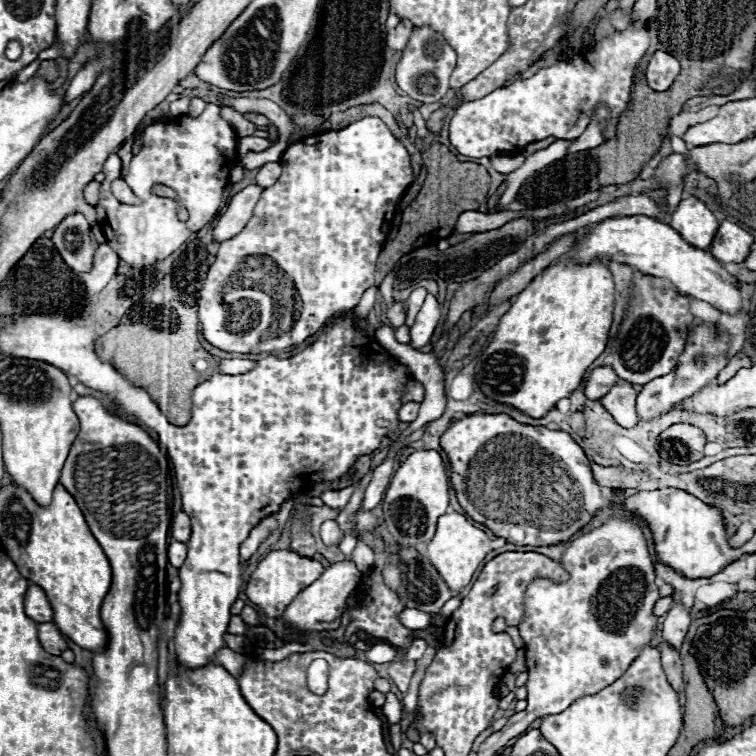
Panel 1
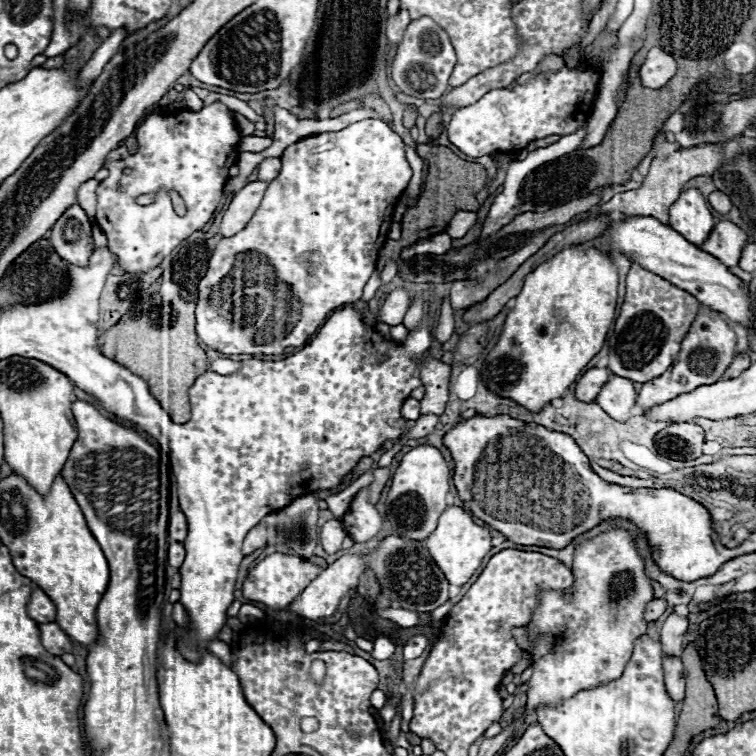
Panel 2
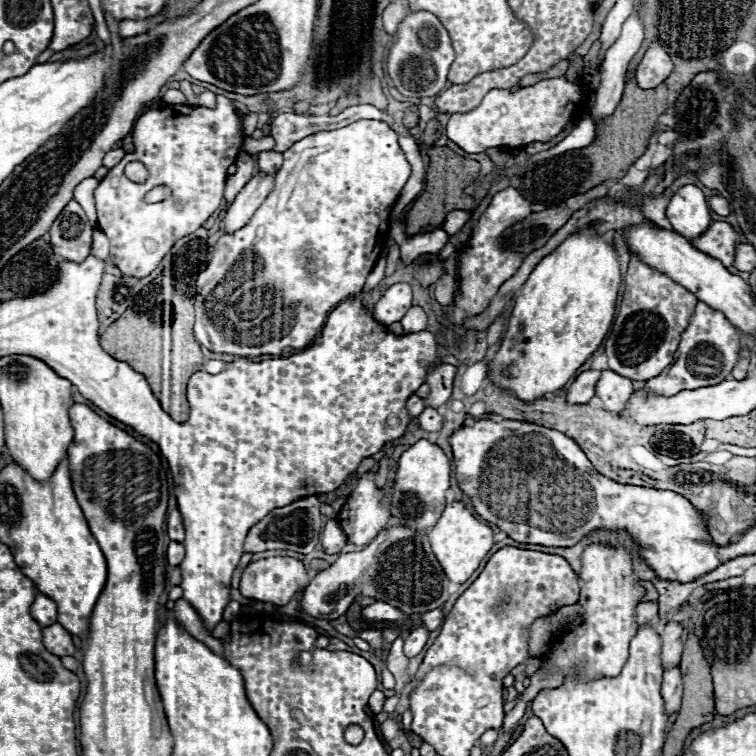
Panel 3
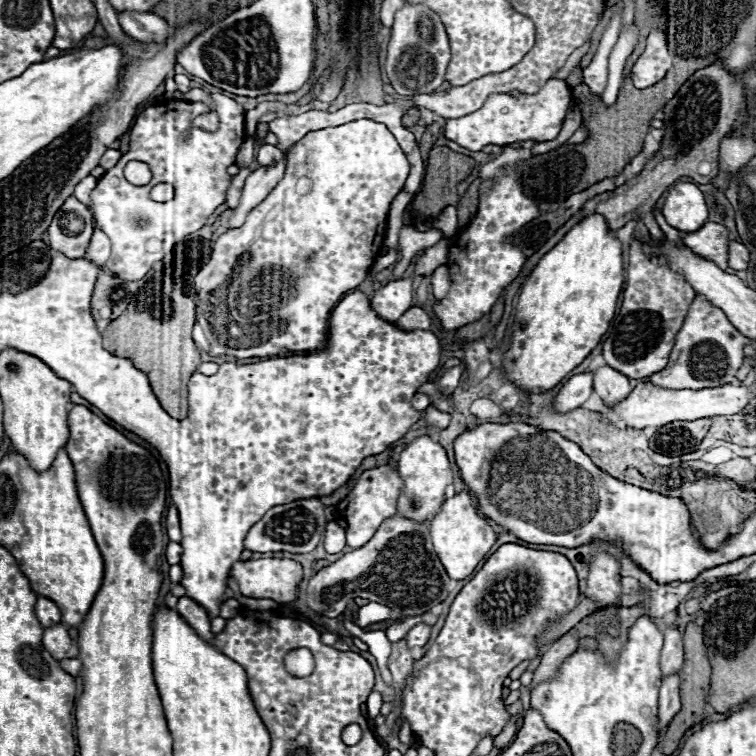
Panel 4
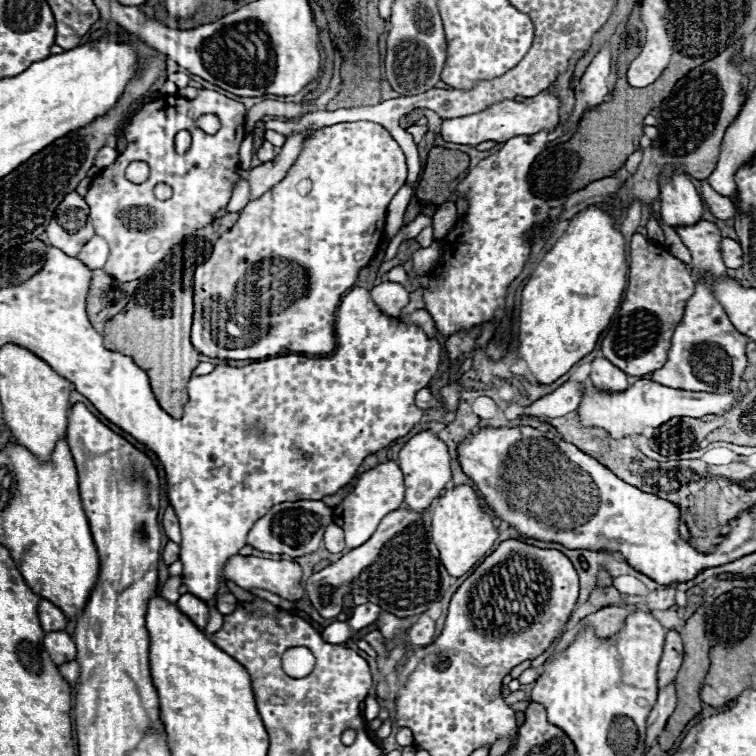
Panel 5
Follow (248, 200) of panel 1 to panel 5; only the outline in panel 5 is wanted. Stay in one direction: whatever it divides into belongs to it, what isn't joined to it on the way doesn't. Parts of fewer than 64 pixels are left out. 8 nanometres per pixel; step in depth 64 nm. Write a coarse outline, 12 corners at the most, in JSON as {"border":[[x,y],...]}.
{"border":[[306,136],[286,138],[272,162],[250,170],[250,200],[276,186],[300,154]]}

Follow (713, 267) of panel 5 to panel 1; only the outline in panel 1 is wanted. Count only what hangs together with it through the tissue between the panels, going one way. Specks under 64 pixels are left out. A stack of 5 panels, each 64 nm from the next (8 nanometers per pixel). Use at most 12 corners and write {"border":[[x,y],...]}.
{"border":[[724,220],[710,252],[720,262],[744,262],[754,236]]}

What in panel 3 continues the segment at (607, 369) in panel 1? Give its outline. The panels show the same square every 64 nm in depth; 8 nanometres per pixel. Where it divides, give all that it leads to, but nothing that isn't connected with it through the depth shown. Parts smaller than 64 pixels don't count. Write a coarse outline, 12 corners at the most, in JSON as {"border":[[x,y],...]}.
{"border":[[586,370],[568,390],[570,404],[588,404],[600,370]]}

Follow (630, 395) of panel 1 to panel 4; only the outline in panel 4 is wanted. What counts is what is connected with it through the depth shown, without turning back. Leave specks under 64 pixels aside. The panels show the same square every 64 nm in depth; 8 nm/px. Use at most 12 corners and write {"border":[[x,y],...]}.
{"border":[[618,370],[594,372],[594,392],[606,406],[616,406],[632,392]]}

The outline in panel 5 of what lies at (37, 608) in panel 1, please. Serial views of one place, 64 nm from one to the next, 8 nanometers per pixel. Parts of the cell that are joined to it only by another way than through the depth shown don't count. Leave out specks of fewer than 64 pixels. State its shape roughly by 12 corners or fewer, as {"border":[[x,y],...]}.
{"border":[[44,598],[38,616],[44,632],[64,630],[62,610]]}

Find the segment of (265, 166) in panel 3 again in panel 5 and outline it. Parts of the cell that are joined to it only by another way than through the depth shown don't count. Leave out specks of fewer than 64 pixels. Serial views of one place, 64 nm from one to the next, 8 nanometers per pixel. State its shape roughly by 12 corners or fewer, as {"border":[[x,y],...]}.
{"border":[[264,142],[256,152],[260,162],[270,162],[276,158],[278,148]]}

